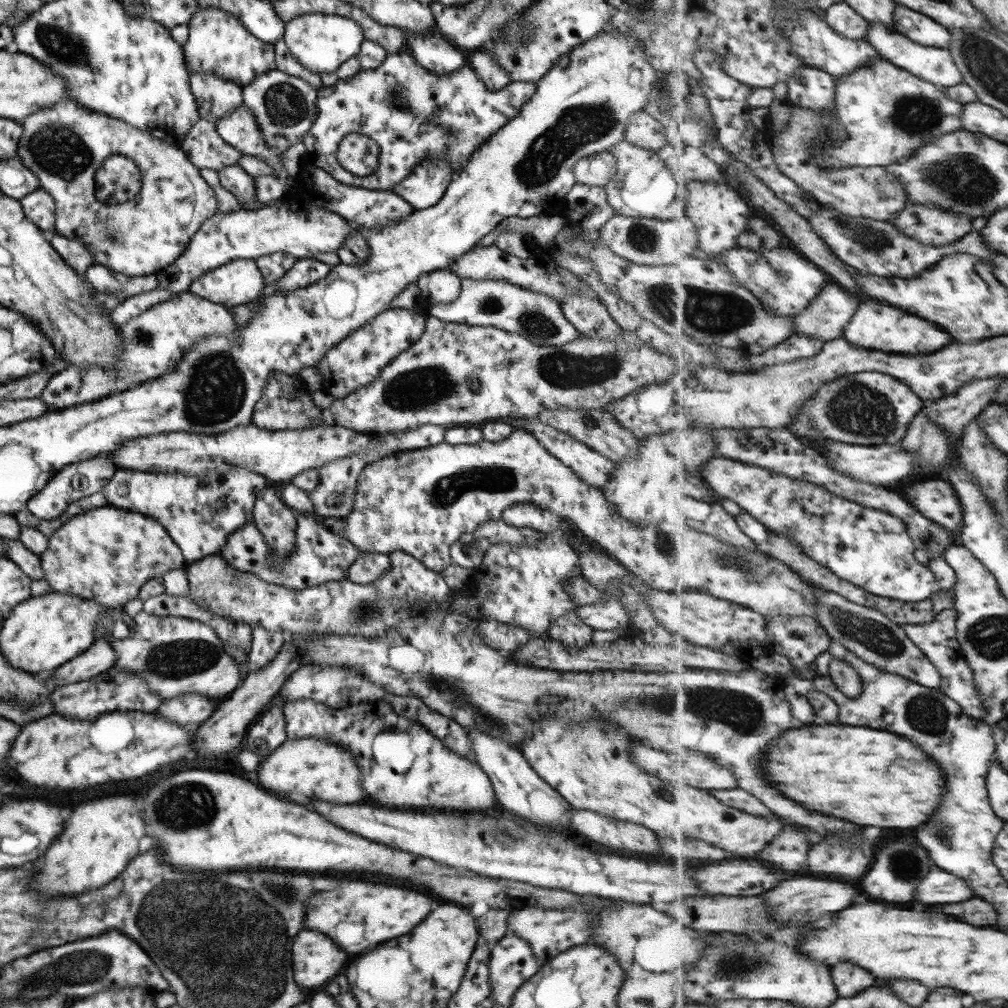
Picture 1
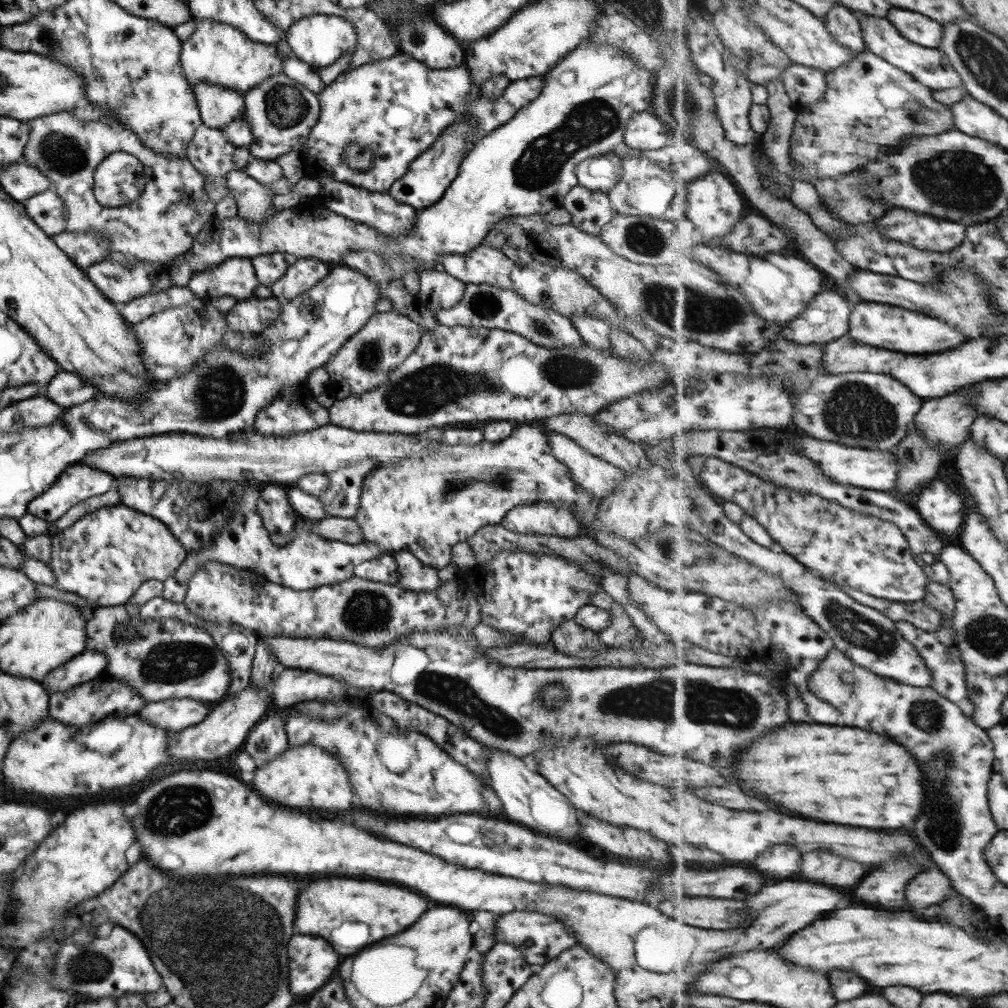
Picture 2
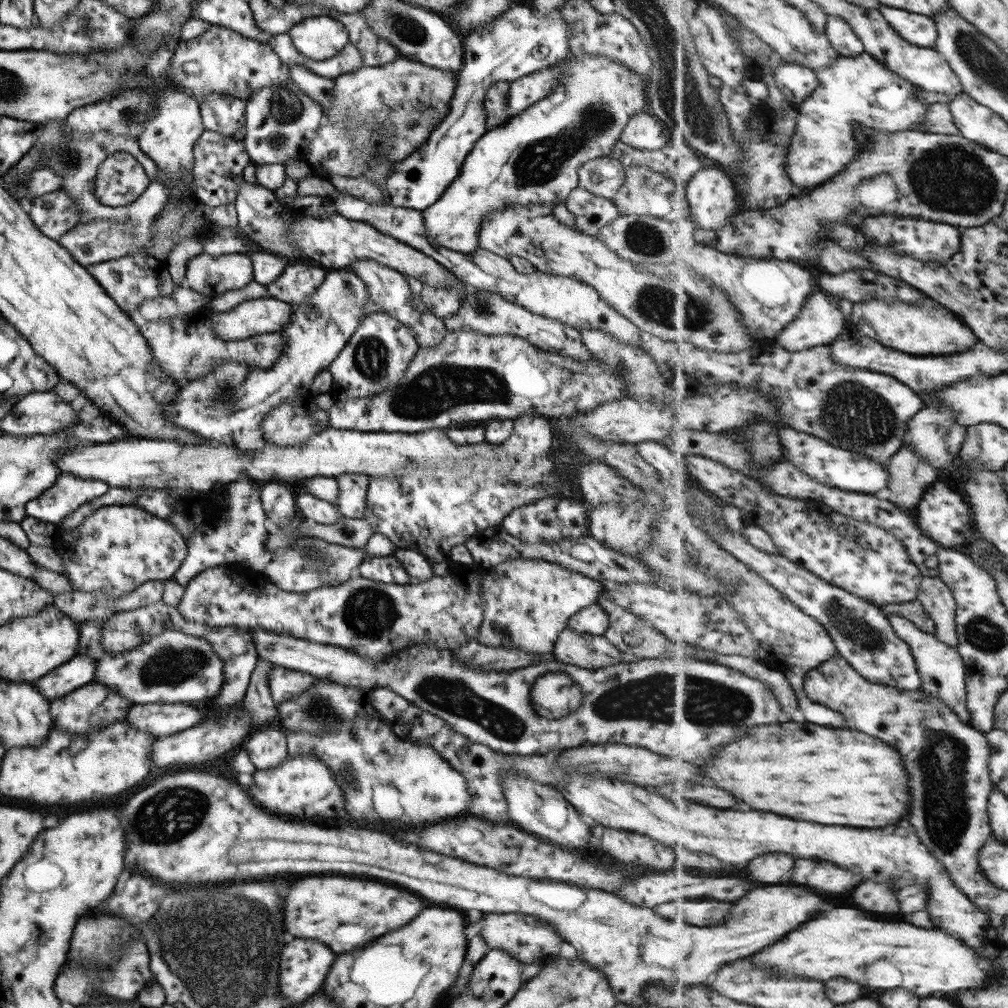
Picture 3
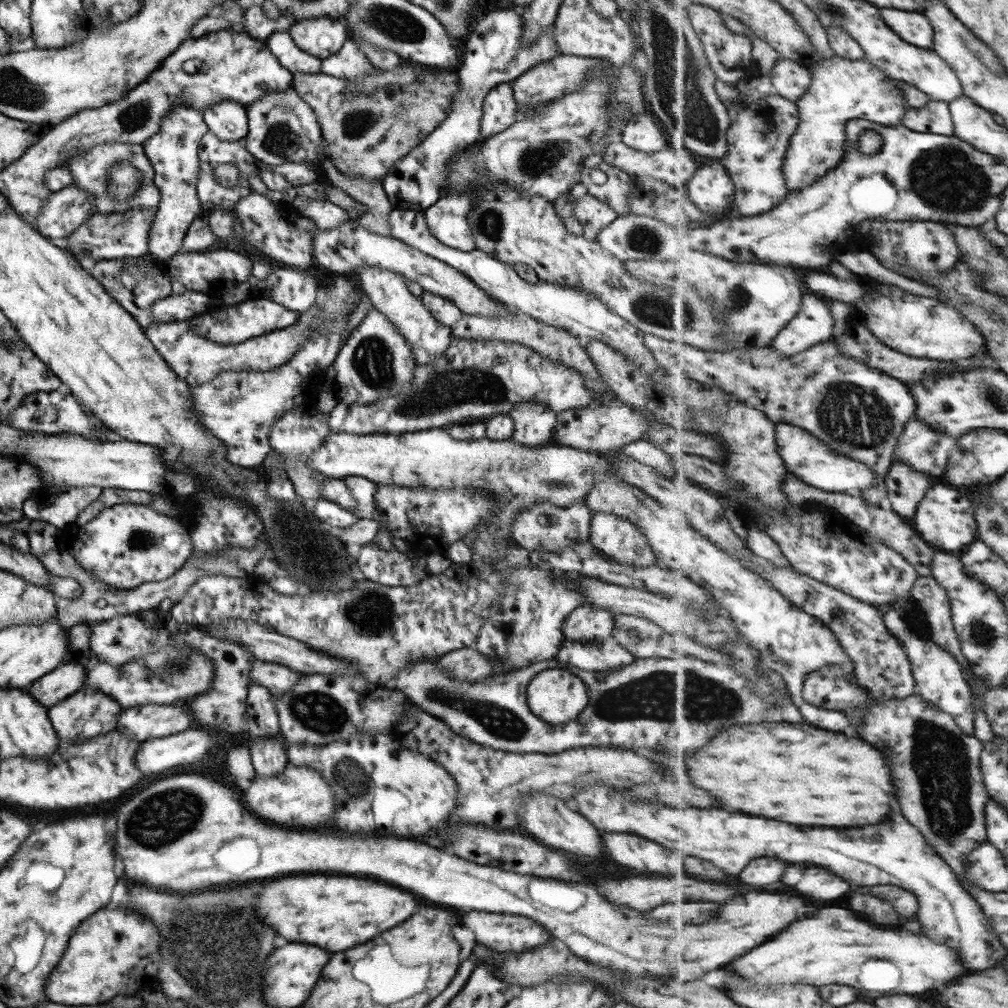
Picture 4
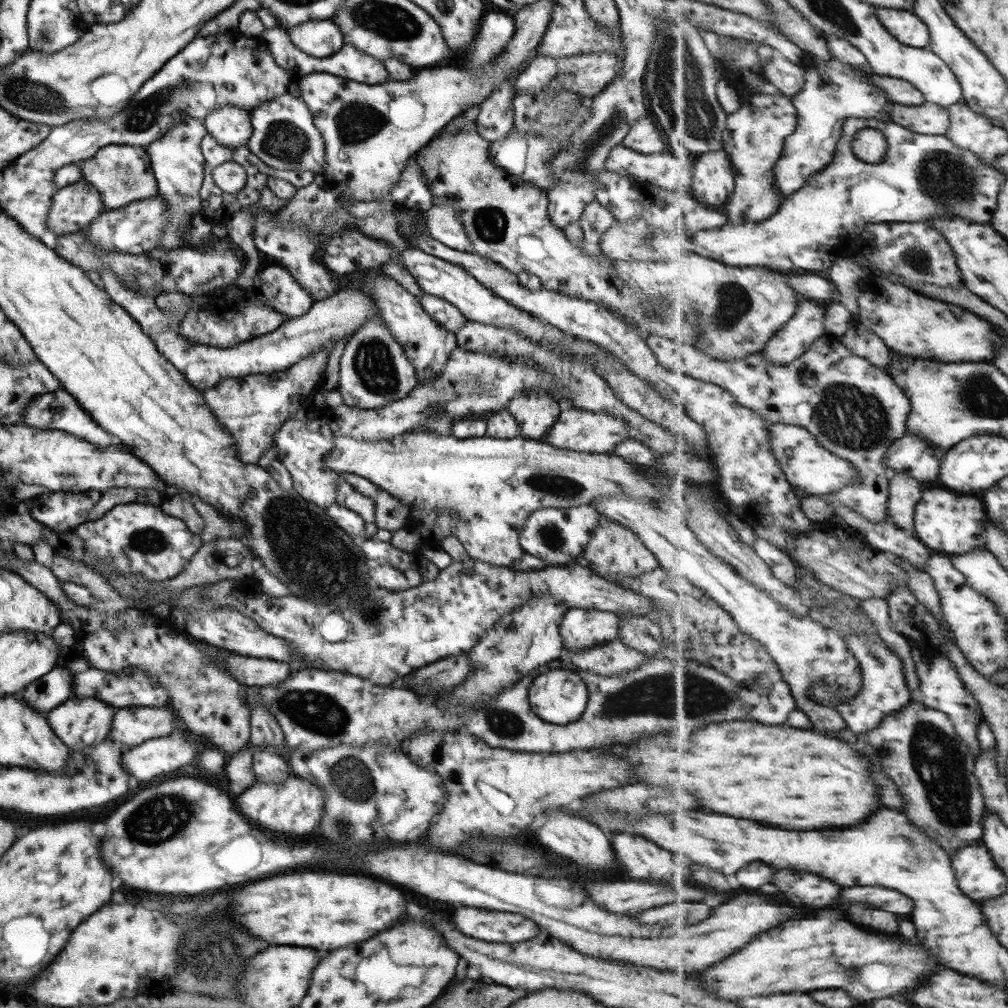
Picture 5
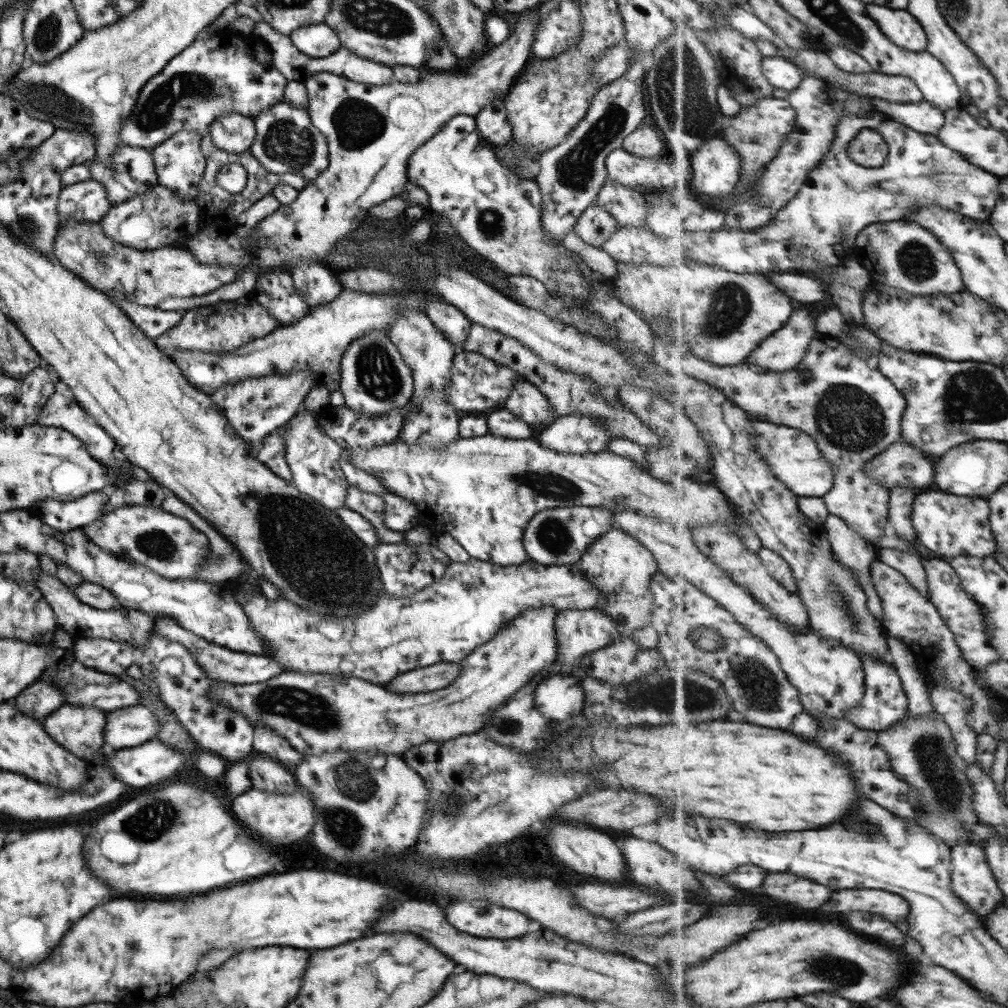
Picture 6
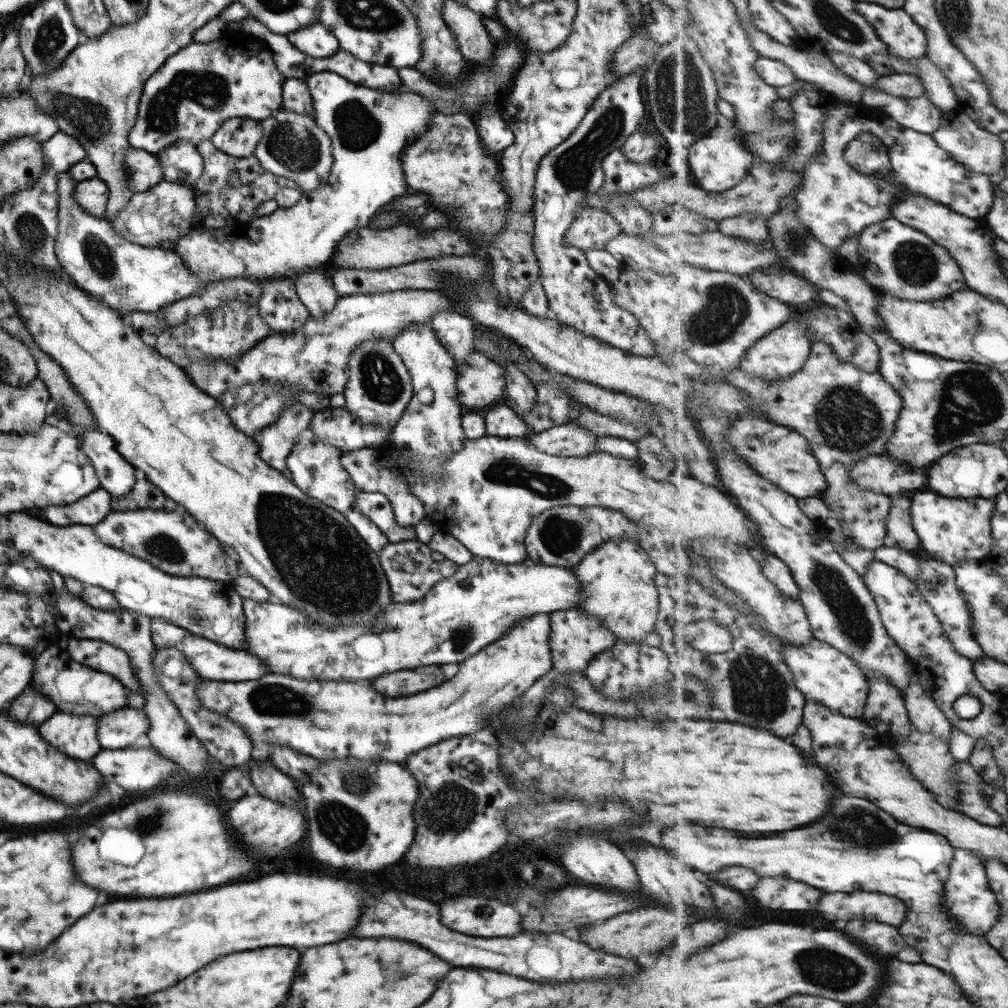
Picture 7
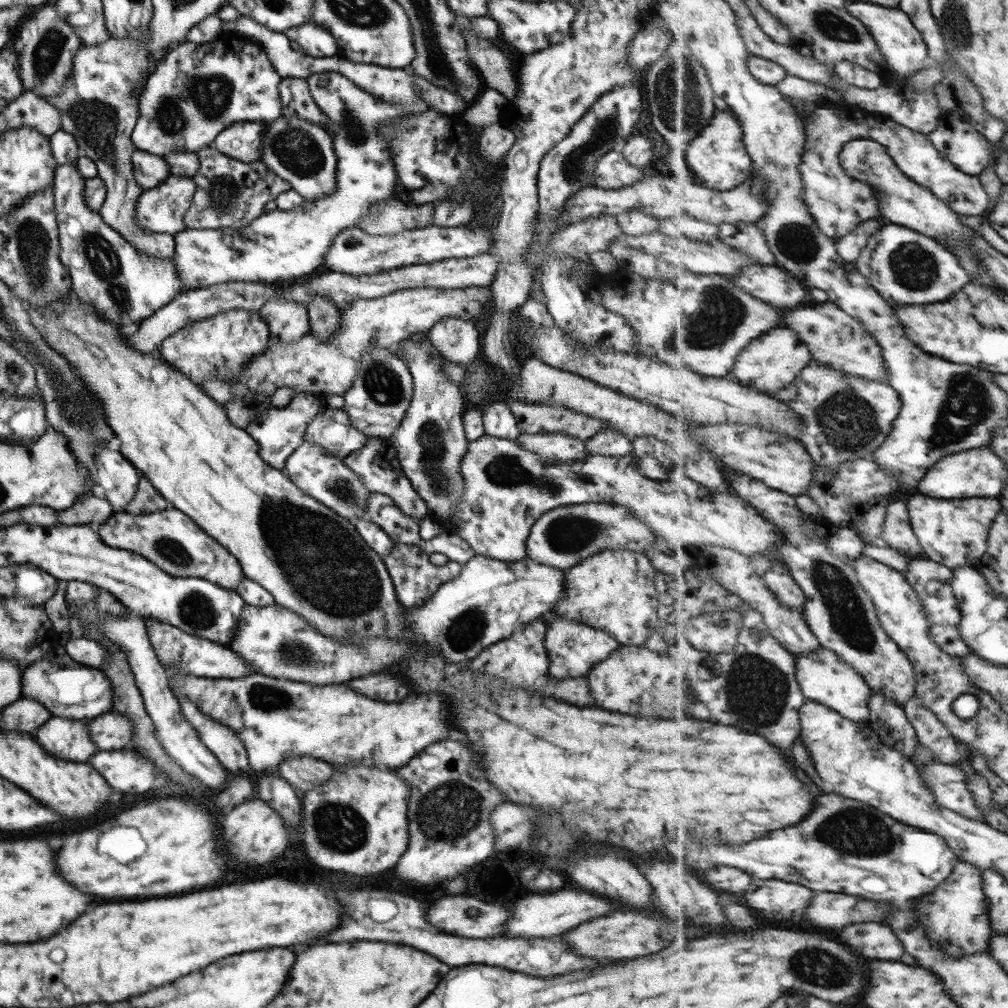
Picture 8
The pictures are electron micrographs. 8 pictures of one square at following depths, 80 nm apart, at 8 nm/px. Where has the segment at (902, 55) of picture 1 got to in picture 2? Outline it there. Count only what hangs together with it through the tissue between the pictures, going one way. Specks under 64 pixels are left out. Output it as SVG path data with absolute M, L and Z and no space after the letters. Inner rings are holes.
M852 9L851 11L859 16L859 23L863 24L862 33L866 41L866 48L873 54L878 54L893 66L907 71L907 74L911 74L919 82L926 83L932 90L947 90L964 86L962 75L958 70L955 70L946 51L940 48L927 48L911 42L888 18L877 18L877 16L869 16L862 11L853 11Z

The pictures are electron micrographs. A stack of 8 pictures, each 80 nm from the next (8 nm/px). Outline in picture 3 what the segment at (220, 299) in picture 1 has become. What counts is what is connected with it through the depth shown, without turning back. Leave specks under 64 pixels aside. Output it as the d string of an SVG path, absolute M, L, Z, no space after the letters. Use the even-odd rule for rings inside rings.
M199 253L187 260L185 264L184 285L210 299L219 296L226 290L243 288L251 280L252 262L249 256L241 253L220 254L216 257Z

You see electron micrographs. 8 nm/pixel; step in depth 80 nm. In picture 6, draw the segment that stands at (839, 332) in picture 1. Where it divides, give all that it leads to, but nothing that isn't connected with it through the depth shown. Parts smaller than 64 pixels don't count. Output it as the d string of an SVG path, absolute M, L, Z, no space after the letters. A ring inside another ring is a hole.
M807 308L797 310L777 333L767 337L747 359L765 371L794 370L809 352L810 344L819 337L815 319Z

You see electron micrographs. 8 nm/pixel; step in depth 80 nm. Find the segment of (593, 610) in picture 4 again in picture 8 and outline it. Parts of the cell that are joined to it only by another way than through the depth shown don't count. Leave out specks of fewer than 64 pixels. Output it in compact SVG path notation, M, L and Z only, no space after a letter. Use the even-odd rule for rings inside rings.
M554 616L549 620L542 641L549 661L546 675L553 680L585 677L592 666L621 646L607 631L591 628L582 622L567 620L560 616Z

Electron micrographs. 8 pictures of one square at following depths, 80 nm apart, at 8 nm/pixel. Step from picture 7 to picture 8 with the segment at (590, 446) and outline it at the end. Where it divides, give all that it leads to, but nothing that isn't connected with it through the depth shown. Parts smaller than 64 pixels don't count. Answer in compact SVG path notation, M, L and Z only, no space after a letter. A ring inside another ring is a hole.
M521 433L512 441L517 442L523 450L529 450L540 456L542 462L573 462L587 456L583 440L561 433L531 435Z

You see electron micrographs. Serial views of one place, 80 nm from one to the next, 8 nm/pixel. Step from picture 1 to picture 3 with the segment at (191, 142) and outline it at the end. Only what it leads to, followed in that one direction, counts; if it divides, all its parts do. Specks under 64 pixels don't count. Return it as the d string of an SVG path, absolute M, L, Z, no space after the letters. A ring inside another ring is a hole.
M204 130L199 135L198 140L194 142L192 156L191 173L194 196L211 208L215 208L217 205L233 204L238 191L238 184L229 176L233 174L234 176L242 176L243 169L251 163L242 141L223 136L217 132Z

